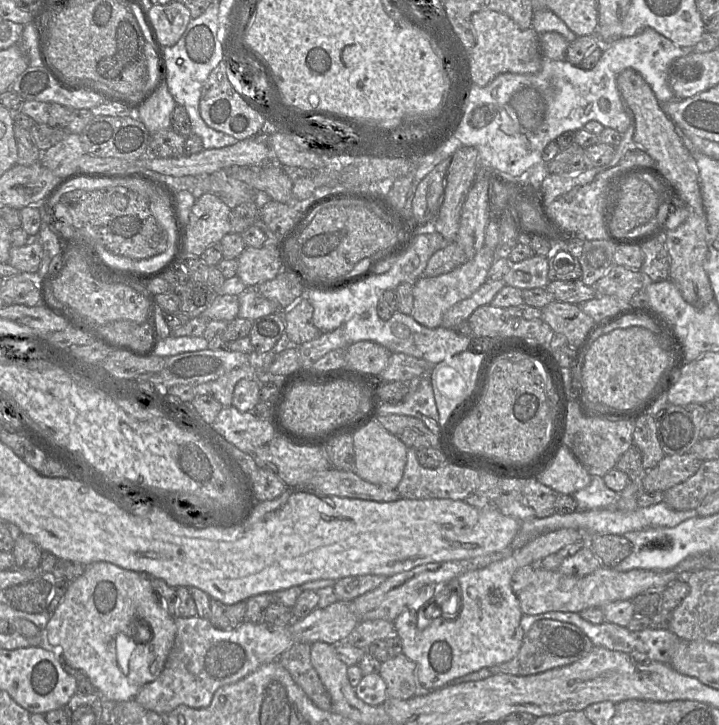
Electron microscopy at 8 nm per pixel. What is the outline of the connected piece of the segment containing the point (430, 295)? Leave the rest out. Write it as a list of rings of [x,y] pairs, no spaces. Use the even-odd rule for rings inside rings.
[[[484,245],[472,259],[468,259],[452,271],[436,277],[418,278],[413,287],[412,317],[414,320],[430,329],[440,327],[444,314],[452,306],[469,298],[487,281],[488,271],[499,255],[500,251],[490,249]]]

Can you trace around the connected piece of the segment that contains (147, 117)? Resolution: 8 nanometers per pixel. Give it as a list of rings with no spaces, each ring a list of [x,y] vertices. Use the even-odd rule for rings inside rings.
[[[166,79],[159,89],[139,109],[137,118],[145,125],[150,134],[171,128],[171,114],[176,106]]]

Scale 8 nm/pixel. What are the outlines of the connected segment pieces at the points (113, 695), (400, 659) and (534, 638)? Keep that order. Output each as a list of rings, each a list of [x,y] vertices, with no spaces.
[[[108,562],[87,565],[85,572],[69,583],[45,630],[40,630],[44,631],[44,643],[57,648],[67,665],[82,671],[106,702],[134,699],[145,684],[161,674],[173,647],[177,632],[175,617],[167,612],[149,577]]]
[[[403,653],[389,657],[381,663],[379,675],[386,684],[386,693],[389,698],[408,700],[417,694],[415,669],[415,663]]]
[[[539,620],[524,635],[518,654],[508,662],[492,666],[493,675],[529,676],[570,665],[591,652],[593,642],[573,624],[557,620]]]

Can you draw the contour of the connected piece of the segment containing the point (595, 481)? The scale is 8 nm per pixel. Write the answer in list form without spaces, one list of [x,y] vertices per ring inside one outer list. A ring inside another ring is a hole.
[[[591,476],[590,483],[572,495],[576,501],[576,510],[589,510],[613,507],[618,493],[606,486],[603,477]]]

